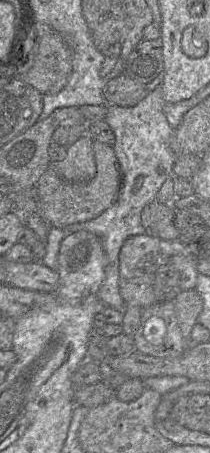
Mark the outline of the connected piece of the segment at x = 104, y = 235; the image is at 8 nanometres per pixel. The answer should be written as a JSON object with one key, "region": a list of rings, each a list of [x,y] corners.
{"region":[[[161,85],[154,91],[148,92],[147,96],[133,107],[107,106],[108,111],[104,121],[112,128],[115,134],[115,144],[113,149],[117,157],[121,172],[121,184],[115,202],[98,217],[82,222],[75,223],[64,228],[59,228],[64,232],[64,236],[85,230],[96,235],[102,242],[104,250],[104,280],[98,290],[98,298],[102,305],[123,311],[125,302],[119,292],[119,253],[120,249],[131,236],[141,235],[145,230],[141,223],[141,212],[143,208],[157,199],[157,194],[163,183],[173,175],[173,166],[176,161],[176,154],[171,148],[174,137],[174,129],[170,126],[163,112],[165,105],[162,97]]]}

